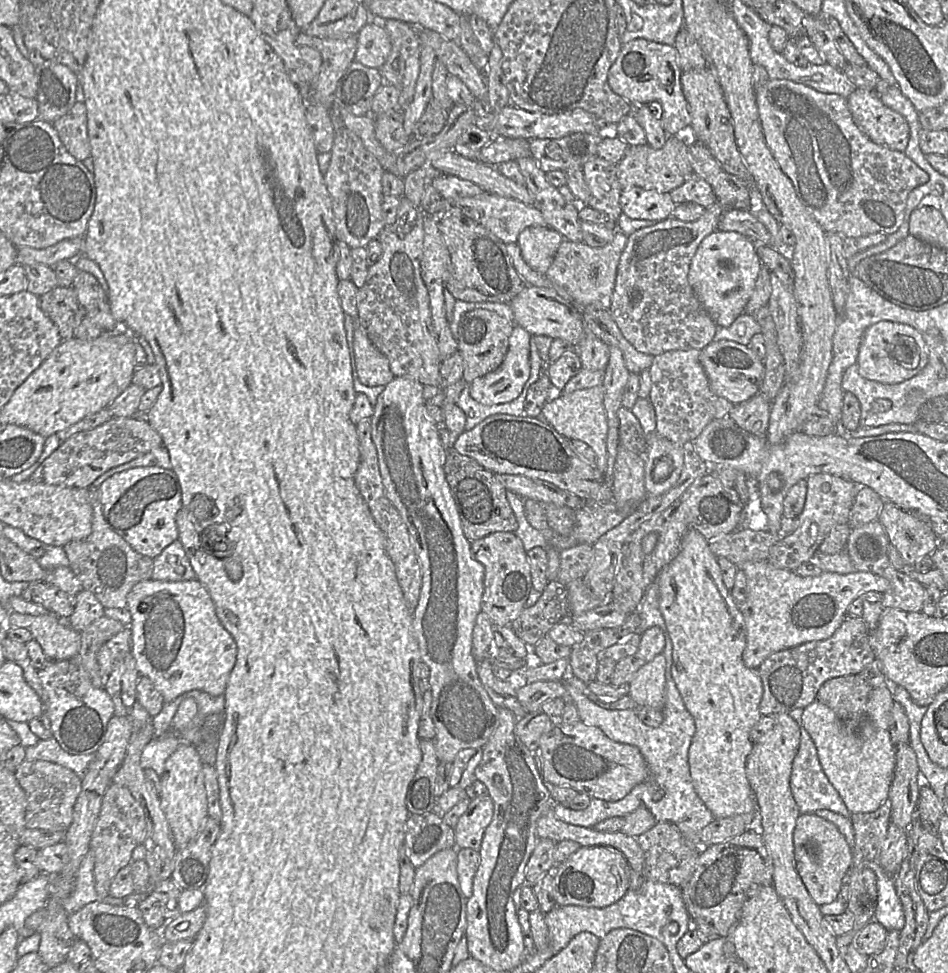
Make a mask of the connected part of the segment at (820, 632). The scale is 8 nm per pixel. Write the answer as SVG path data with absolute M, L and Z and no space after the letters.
M765 561L745 562L738 569L742 570L747 578L747 599L741 608L746 626L743 662L747 668L753 670L758 670L762 662L775 652L830 638L841 625L848 607L856 598L869 591L885 593L891 588L886 578L866 571L854 571L849 574L823 572L815 577L802 577Z

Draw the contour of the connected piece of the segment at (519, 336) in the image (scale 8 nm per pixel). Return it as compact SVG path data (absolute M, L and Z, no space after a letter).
M515 325L510 337L508 350L501 365L494 371L473 380L469 384L471 397L482 405L492 406L511 402L523 391L530 377L530 340L532 335Z

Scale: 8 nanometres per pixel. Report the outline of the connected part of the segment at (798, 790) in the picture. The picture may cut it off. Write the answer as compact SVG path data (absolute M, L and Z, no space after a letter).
M796 708L789 712L789 715L798 723L801 730L800 744L792 765L790 786L792 795L797 803L801 814L814 814L818 810L829 810L849 817L845 803L837 790L830 783L820 764L816 746L809 733L802 726L802 714L804 709Z

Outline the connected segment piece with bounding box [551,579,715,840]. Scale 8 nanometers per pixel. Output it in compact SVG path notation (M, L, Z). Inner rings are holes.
M656 579L647 587L642 602L635 610L640 617L640 624L636 633L642 634L651 627L658 627L664 632L666 642L666 687L665 706L662 710L663 721L658 727L645 725L636 713L636 709L606 709L586 696L586 683L576 678L570 671L569 665L563 676L569 694L569 701L578 710L580 721L586 725L600 728L611 740L636 746L643 755L649 770L646 781L636 785L632 791L617 801L605 801L592 798L589 805L583 810L572 810L561 803L552 803L551 808L555 815L562 821L592 828L597 823L615 816L625 817L638 807L644 805L654 815L657 823L668 822L675 824L684 837L696 837L708 824L715 820L711 811L705 806L697 795L690 775L688 753L696 732L693 716L685 707L683 699L671 676L672 642L669 637L665 621L659 610L659 587ZM662 791L663 796L659 801L653 800L653 794Z

